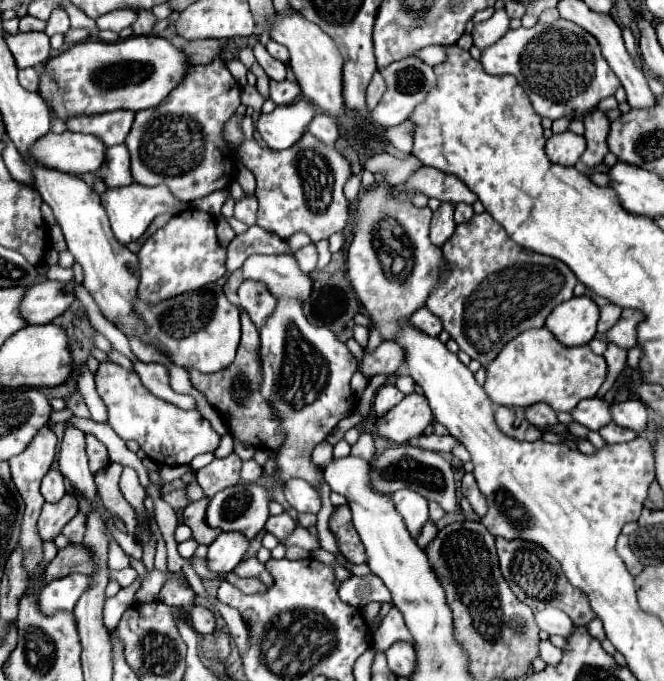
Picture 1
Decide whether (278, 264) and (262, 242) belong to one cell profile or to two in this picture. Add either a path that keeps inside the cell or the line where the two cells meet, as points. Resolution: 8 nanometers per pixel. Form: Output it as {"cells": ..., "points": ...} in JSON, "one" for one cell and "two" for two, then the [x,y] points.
{"cells":"two","points":[[242,268],[243,263],[245,263],[245,261],[251,255],[254,254],[294,255]]}

